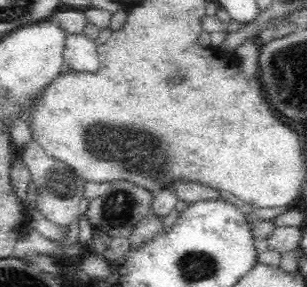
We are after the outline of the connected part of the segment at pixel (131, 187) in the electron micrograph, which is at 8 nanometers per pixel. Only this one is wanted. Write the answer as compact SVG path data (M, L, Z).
M114 179L104 195L89 200L87 219L94 229L103 229L112 238L120 235L128 236L133 226L144 218L153 206L153 193L131 179Z

